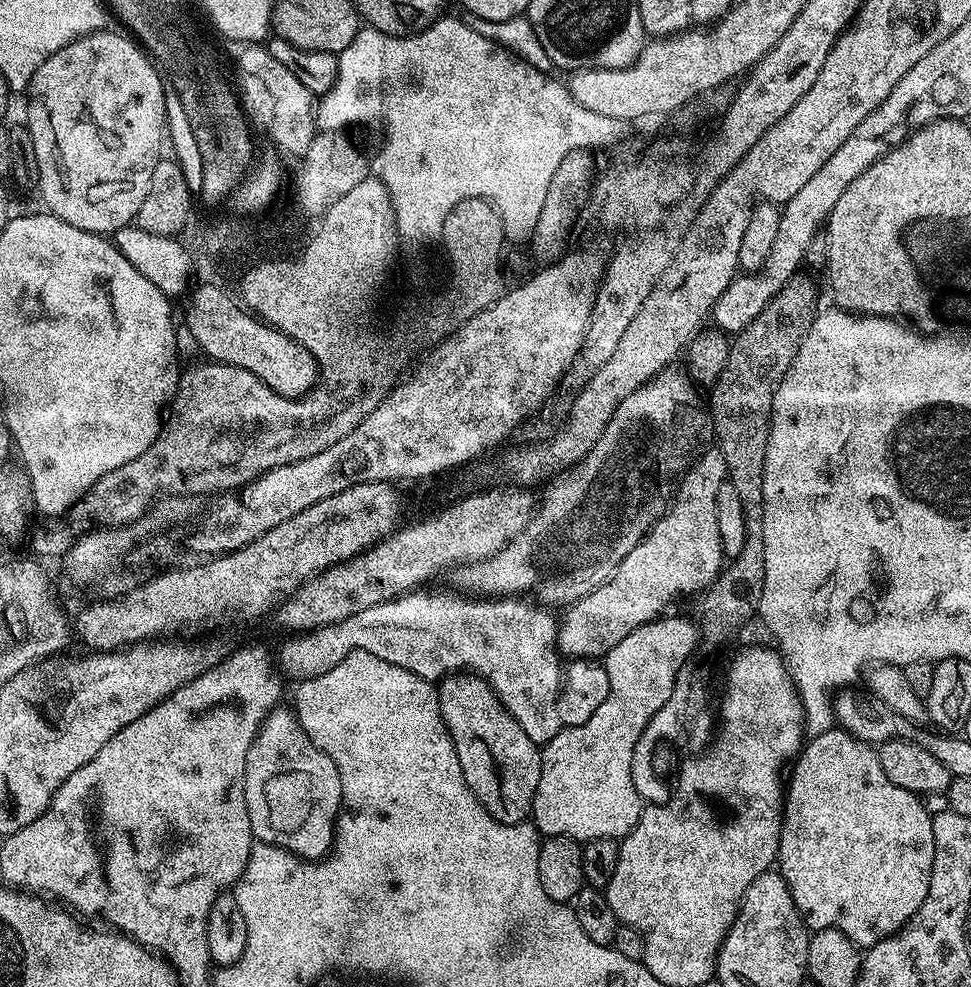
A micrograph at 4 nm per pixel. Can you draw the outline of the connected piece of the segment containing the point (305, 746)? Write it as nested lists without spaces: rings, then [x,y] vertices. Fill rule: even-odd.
[[[284,706],[279,707],[272,712],[265,720],[263,727],[260,728],[259,735],[256,736],[250,748],[250,754],[246,756],[246,810],[250,814],[250,826],[252,827],[252,835],[261,844],[273,844],[275,848],[284,848],[287,852],[299,856],[305,862],[319,862],[323,860],[334,848],[334,841],[337,834],[337,825],[344,803],[344,790],[342,788],[342,778],[338,772],[338,766],[322,751],[318,746],[314,746],[314,742],[310,742],[310,738],[306,734],[306,730],[302,730],[299,720],[291,711],[288,712]]]

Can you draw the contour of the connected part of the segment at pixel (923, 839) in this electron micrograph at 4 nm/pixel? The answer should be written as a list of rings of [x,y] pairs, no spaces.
[[[833,726],[826,730],[826,734],[818,734],[811,737],[801,747],[799,756],[791,765],[792,777],[787,777],[786,791],[782,801],[782,819],[780,821],[780,854],[778,857],[778,871],[780,876],[790,886],[790,894],[794,898],[796,908],[804,924],[812,932],[837,928],[846,938],[850,938],[861,949],[867,950],[873,944],[882,942],[887,936],[893,936],[900,931],[909,920],[913,920],[926,902],[926,894],[930,890],[930,874],[934,866],[934,826],[932,825],[933,813],[923,799],[917,793],[910,790],[902,790],[890,778],[886,776],[886,770],[882,768],[880,753],[873,745],[857,736],[851,736],[839,726]]]

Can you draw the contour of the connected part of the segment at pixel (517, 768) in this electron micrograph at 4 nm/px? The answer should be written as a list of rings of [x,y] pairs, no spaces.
[[[455,675],[441,681],[438,691],[440,713],[448,733],[452,735],[458,762],[462,762],[466,786],[474,790],[478,802],[482,802],[482,806],[486,806],[498,822],[525,823],[532,815],[534,794],[542,774],[541,749],[504,709],[503,702],[496,697],[496,691],[481,676]]]

